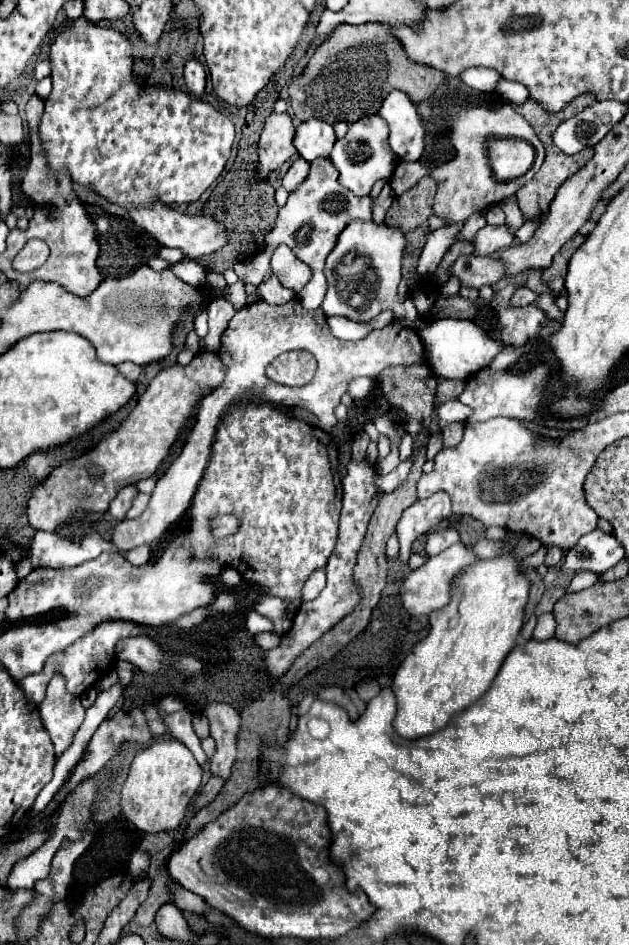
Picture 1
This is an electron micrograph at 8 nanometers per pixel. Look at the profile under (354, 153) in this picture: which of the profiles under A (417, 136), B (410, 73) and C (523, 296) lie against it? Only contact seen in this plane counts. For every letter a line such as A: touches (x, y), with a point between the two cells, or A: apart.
A: touches (388, 136)
B: touches (361, 117)
C: apart

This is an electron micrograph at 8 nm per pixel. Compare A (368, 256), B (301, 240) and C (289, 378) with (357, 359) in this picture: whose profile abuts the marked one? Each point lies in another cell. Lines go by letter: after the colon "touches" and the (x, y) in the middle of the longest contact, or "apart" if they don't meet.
A: touches (405, 324)
B: touches (304, 306)
C: touches (286, 352)

